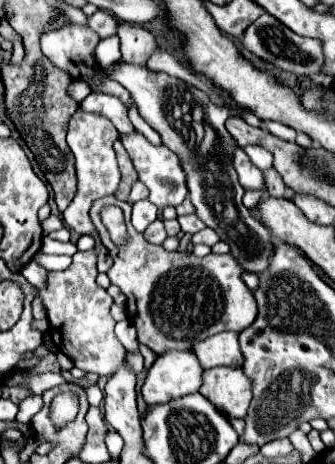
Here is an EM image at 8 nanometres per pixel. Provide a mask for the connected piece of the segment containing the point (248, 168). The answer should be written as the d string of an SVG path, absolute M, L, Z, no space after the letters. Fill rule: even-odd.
M234 148L234 170L238 172L240 176L240 184L244 188L262 188L266 190L264 186L264 178L262 178L262 172L250 162L250 158L246 156L246 152L242 148Z

